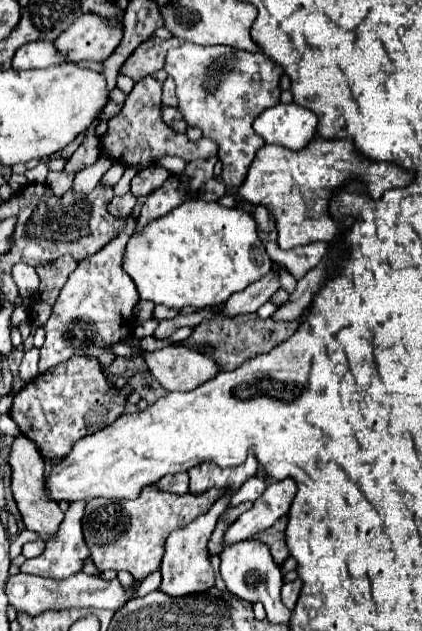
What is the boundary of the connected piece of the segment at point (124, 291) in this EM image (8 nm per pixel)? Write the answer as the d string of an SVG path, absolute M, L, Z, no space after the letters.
M130 215L124 231L116 239L112 239L96 255L80 261L72 271L52 307L50 319L44 325L46 341L40 349L40 373L46 373L48 369L68 361L74 355L94 355L102 367L108 367L114 361L114 355L104 347L118 343L122 337L130 337L128 333L132 329L132 309L140 297L134 281L130 281L130 275L122 269L122 257L126 243L134 233L134 223L136 219Z

